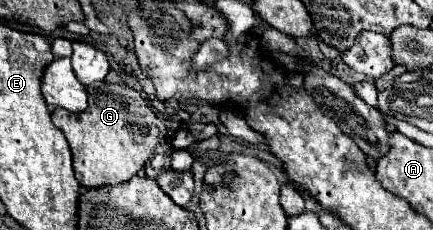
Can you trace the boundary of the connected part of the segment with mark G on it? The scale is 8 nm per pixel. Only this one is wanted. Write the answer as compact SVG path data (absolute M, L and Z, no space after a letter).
M133 90L133 98L125 94L89 94L89 106L81 114L55 108L51 114L53 124L65 134L71 152L75 178L85 188L101 188L103 184L129 182L153 156L155 146L165 138L167 128L163 118L147 104L147 100Z

